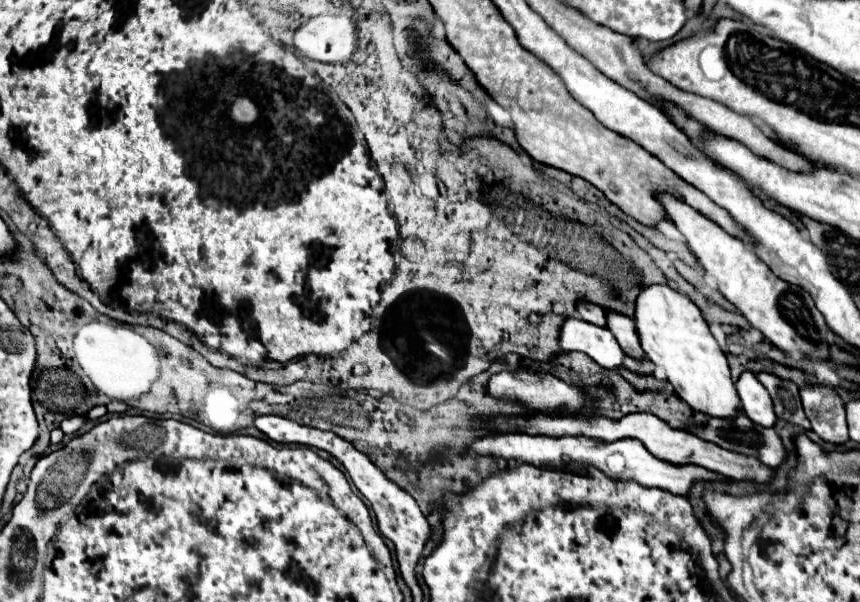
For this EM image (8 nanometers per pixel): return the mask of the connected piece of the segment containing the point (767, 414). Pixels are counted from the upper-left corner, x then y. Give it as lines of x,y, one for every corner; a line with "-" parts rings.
743,372
737,382
737,392
741,396
741,404
745,414
763,428
773,428
777,422
773,400
763,384
751,372

